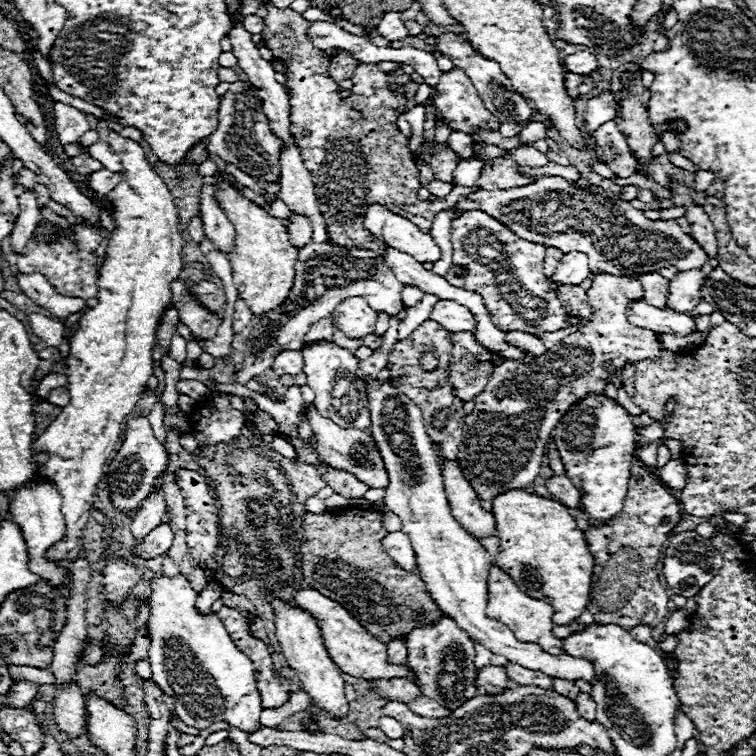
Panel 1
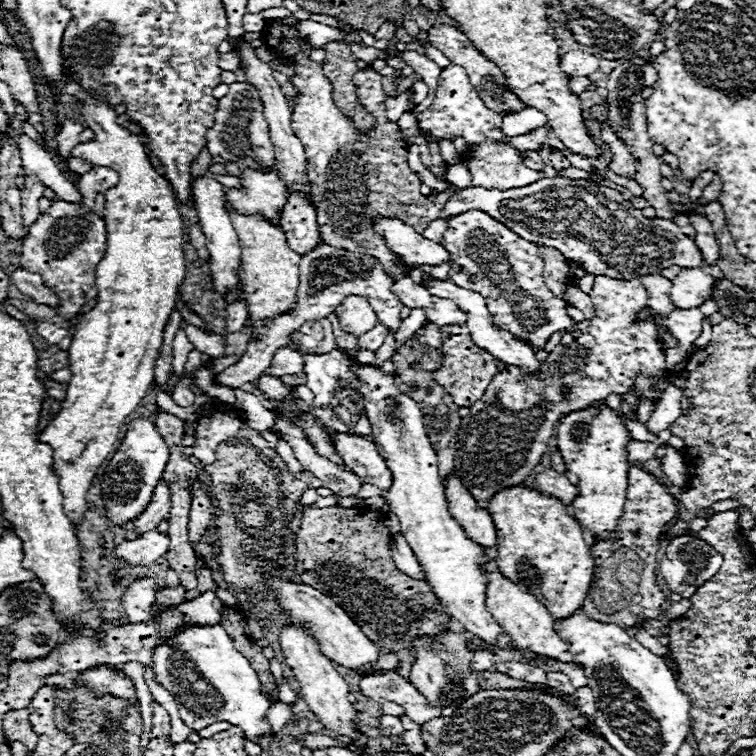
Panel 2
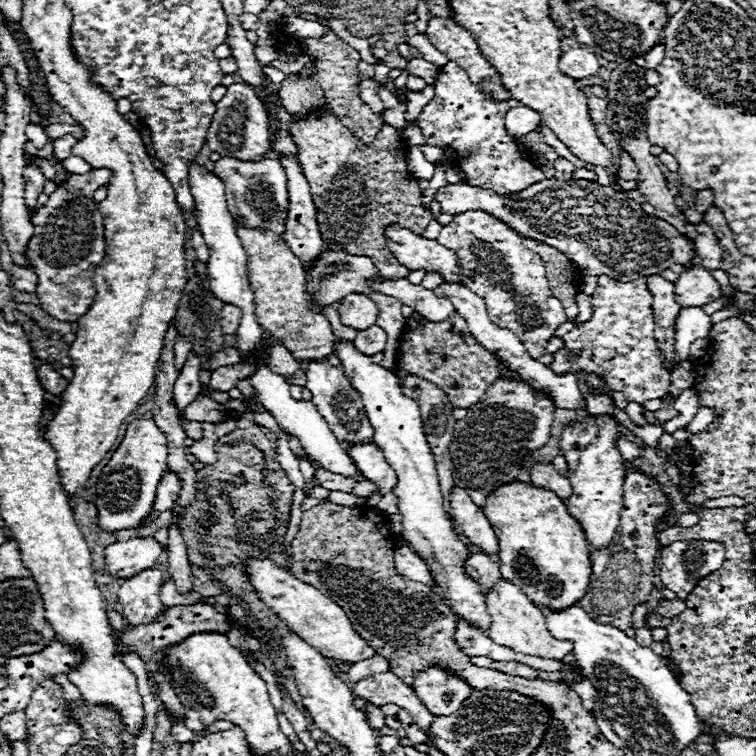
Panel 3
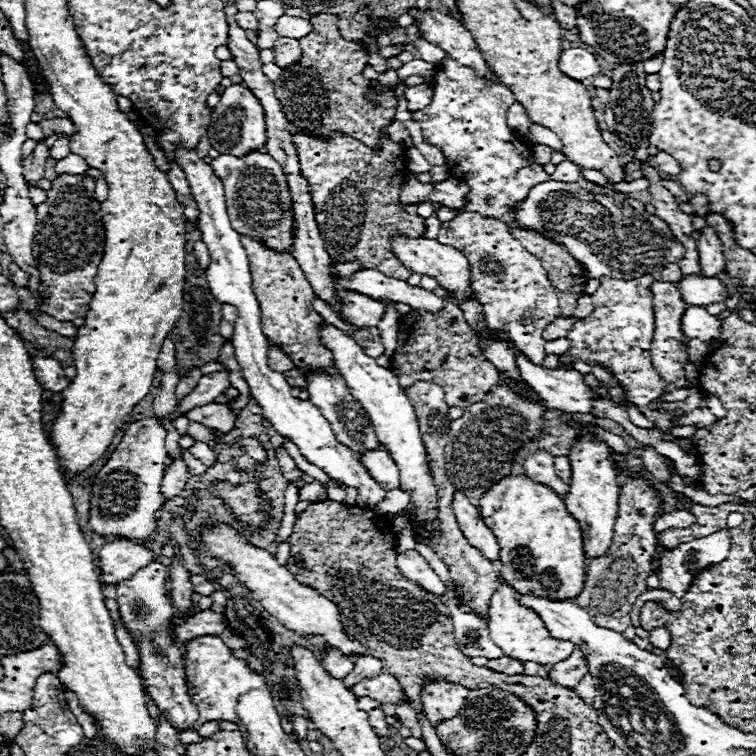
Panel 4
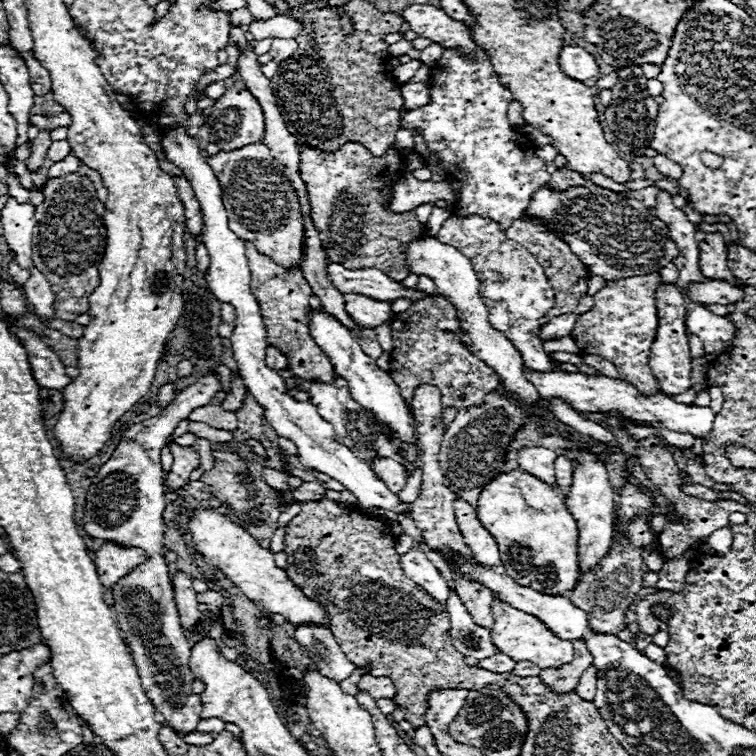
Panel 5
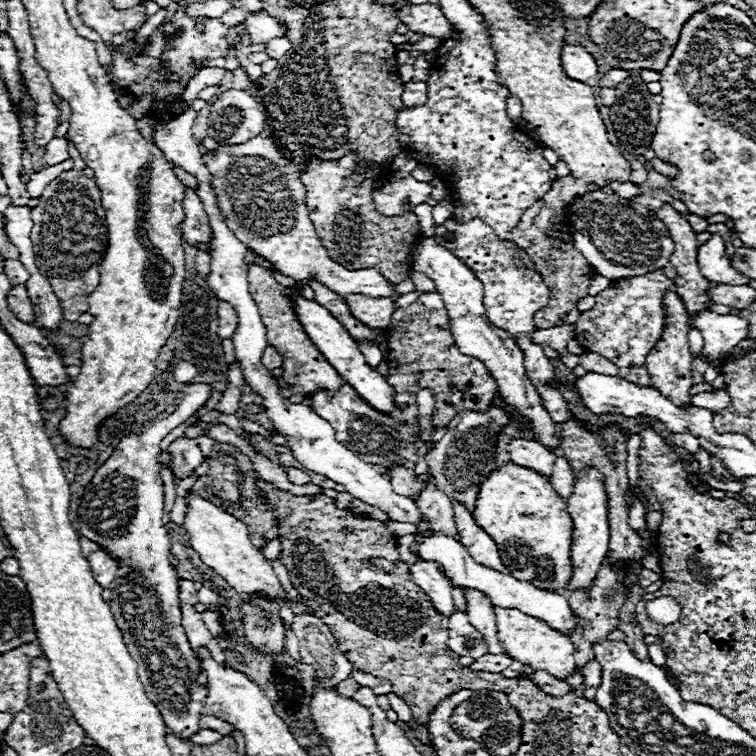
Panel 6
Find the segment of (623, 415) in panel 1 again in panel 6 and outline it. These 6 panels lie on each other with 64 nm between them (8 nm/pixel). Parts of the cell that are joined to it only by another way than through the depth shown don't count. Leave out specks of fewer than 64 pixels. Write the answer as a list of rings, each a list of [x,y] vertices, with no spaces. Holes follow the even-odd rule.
[[[582,470],[576,478],[574,492],[568,498],[568,514],[572,516],[576,532],[572,534],[572,580],[568,582],[568,592],[586,590],[596,580],[600,564],[608,556],[608,542],[610,542],[610,528],[608,528],[608,508],[606,508],[606,490],[604,478],[598,470]]]

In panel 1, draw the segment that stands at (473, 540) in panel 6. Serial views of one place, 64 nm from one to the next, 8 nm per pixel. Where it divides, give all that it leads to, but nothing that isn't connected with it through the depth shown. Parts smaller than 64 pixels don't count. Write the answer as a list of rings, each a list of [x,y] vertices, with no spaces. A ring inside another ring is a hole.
[[[442,462],[442,468],[448,502],[452,508],[452,516],[456,516],[458,524],[468,528],[468,532],[472,532],[472,536],[476,536],[478,540],[494,536],[494,514],[486,512],[480,506],[480,498],[472,490],[470,482],[464,478],[462,470],[458,468],[458,462]]]

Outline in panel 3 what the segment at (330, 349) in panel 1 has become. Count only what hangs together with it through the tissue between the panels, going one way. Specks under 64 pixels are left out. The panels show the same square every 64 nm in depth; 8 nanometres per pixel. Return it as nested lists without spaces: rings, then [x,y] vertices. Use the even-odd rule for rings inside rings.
[[[330,354],[330,358],[320,360],[320,362],[308,362],[308,366],[306,366],[306,378],[308,378],[306,388],[312,392],[312,402],[316,404],[318,412],[326,418],[328,426],[332,428],[332,432],[336,434],[336,438],[338,438],[340,442],[364,444],[368,438],[374,436],[374,428],[370,426],[366,414],[364,414],[364,406],[362,406],[362,402],[360,402],[360,396],[358,396],[358,394],[354,392],[354,388],[350,386],[350,382],[348,382],[348,378],[346,378],[346,374],[344,374],[344,370],[342,370],[342,364],[340,364],[340,360],[336,358],[336,354]],[[338,408],[344,410],[344,412],[350,410],[352,414],[358,412],[358,434],[352,434],[352,432],[354,432],[352,426],[354,426],[356,420],[338,420],[338,416],[334,414]]]

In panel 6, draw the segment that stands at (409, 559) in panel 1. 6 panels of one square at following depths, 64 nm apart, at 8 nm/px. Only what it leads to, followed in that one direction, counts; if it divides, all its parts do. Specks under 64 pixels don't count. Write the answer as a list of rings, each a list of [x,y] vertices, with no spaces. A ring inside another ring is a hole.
[[[420,560],[410,566],[414,582],[430,596],[430,600],[436,604],[436,610],[442,612],[442,616],[454,614],[454,600],[452,600],[452,586],[450,582],[440,574],[440,570],[426,560]]]

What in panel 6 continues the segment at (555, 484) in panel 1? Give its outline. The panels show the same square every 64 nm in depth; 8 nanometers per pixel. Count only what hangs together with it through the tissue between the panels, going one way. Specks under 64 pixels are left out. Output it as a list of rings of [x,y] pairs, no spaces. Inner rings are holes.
[[[512,438],[508,442],[508,454],[514,464],[532,468],[532,470],[540,472],[542,476],[550,478],[556,456],[550,450],[546,450],[542,444],[534,442],[534,440],[526,440],[526,438]]]

